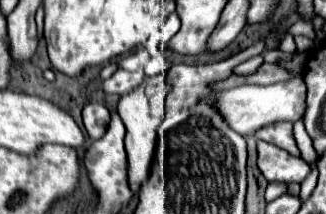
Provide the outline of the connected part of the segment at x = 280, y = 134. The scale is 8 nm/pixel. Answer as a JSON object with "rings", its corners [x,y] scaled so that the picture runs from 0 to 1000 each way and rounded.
{"rings":[[[831,575],[819,593],[801,593],[782,621],[782,640],[801,659],[819,659],[819,668],[837,668],[837,678],[887,706],[893,724],[917,734],[917,696],[899,650],[899,575]]]}

